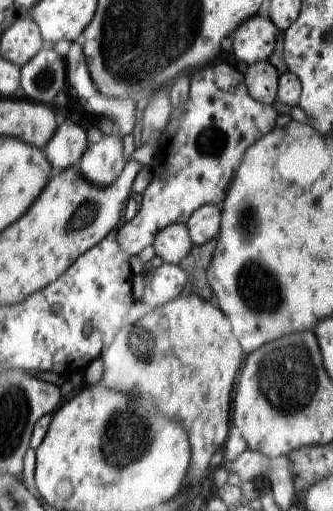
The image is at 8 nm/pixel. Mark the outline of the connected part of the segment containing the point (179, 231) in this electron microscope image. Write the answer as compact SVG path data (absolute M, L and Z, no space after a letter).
M185 223L171 224L163 228L151 245L155 255L159 256L164 264L179 264L193 246L195 245L187 234Z

